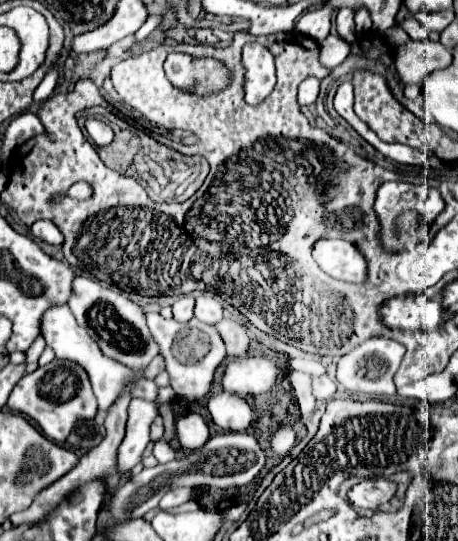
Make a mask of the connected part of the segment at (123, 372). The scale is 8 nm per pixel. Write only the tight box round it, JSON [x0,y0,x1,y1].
[42,305,150,411]

